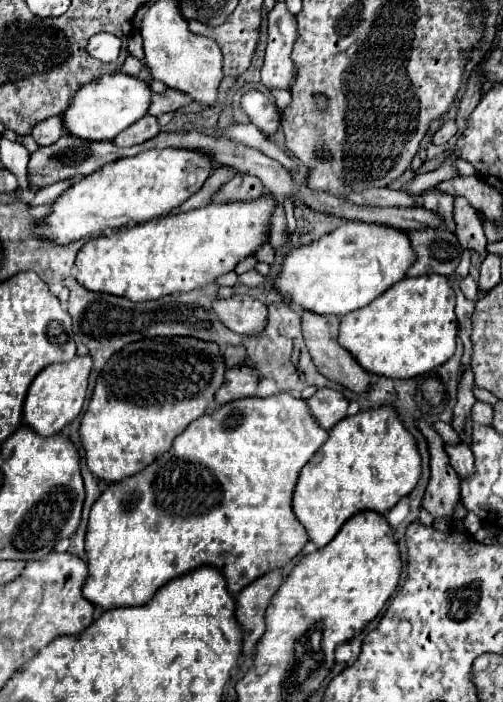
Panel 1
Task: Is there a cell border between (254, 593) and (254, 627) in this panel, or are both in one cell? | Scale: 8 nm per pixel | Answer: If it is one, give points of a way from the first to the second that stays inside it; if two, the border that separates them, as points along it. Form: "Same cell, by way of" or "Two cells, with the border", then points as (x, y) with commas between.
Same cell, by way of (251, 624)

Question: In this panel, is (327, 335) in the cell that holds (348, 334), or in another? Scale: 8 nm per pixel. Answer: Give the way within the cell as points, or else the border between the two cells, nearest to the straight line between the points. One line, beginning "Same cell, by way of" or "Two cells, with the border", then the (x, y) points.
Two cells, with the border (340, 317), (338, 341), (368, 373), (376, 377)

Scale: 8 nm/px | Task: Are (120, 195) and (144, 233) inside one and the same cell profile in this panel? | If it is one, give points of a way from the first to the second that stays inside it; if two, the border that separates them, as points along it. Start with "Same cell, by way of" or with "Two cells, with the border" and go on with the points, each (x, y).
Two cells, with the border (133, 224), (139, 225), (148, 222), (149, 220), (159, 218), (159, 216), (166, 216), (169, 214)

